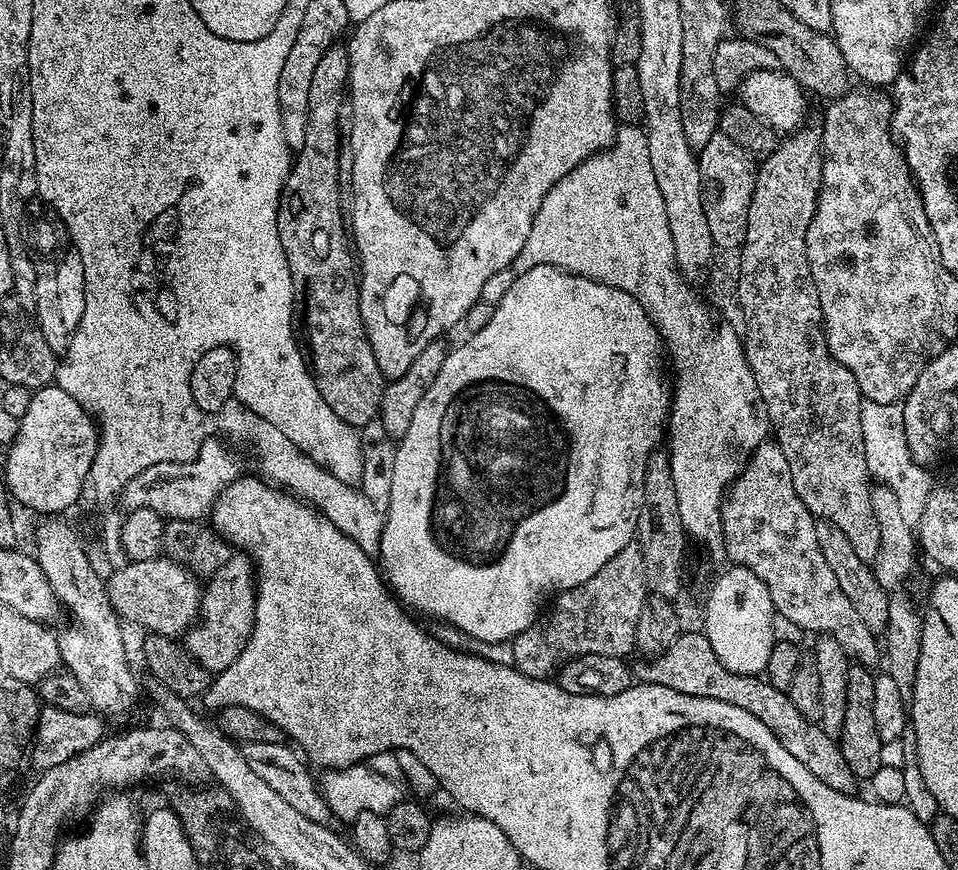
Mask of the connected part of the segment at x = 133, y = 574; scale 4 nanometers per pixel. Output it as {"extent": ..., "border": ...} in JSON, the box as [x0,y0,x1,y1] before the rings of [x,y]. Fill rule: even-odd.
{"extent":[107,558,202,638],"border":[[[157,558],[155,560],[134,560],[115,569],[107,577],[108,601],[121,621],[148,628],[149,633],[158,636],[180,638],[197,623],[200,614],[202,584],[183,564],[177,560]]]}

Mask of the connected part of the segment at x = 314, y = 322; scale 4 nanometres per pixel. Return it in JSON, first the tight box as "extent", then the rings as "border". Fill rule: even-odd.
{"extent":[278,42,386,430],"border":[[[337,42],[330,50],[326,50],[326,54],[322,54],[317,68],[314,69],[314,82],[310,82],[308,99],[306,142],[302,142],[302,146],[295,153],[286,191],[280,195],[278,230],[282,238],[282,250],[290,266],[295,303],[298,305],[298,332],[306,349],[307,364],[318,394],[338,418],[360,430],[364,424],[377,419],[386,381],[378,366],[378,358],[374,358],[374,350],[368,341],[368,331],[362,322],[358,268],[354,263],[354,248],[346,227],[346,212],[345,209],[344,212],[340,209],[342,181],[338,174],[338,152],[342,147],[342,133],[338,126],[338,110],[346,98],[347,88],[348,50],[343,43]]]}

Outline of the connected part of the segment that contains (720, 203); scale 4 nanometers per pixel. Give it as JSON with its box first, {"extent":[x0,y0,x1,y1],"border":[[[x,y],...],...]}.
{"extent":[699,130,757,249],"border":[[[717,130],[699,149],[700,177],[702,178],[702,206],[706,210],[706,223],[710,226],[710,238],[714,238],[717,249],[739,249],[744,243],[748,227],[750,202],[756,193],[757,165],[753,157],[744,152],[742,146]]]}

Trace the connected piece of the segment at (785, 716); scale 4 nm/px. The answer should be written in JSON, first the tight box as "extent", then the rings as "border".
{"extent":[634,631,858,796],"border":[[[681,631],[674,646],[670,646],[670,650],[651,657],[651,659],[641,659],[639,662],[641,664],[635,665],[634,668],[634,676],[639,683],[666,686],[666,690],[678,690],[678,694],[690,694],[698,698],[714,698],[718,702],[730,702],[730,706],[742,706],[742,710],[754,714],[754,718],[758,718],[758,722],[762,722],[768,727],[776,735],[778,742],[782,742],[782,746],[786,746],[786,750],[790,750],[790,754],[794,754],[794,758],[798,758],[798,762],[802,762],[806,766],[806,770],[810,770],[810,774],[814,774],[814,778],[818,778],[826,786],[830,786],[830,790],[838,790],[847,796],[851,796],[857,791],[858,781],[854,773],[846,766],[846,758],[842,758],[842,750],[837,737],[826,734],[826,730],[822,730],[819,723],[806,718],[806,715],[794,706],[788,693],[778,690],[766,678],[734,674],[730,670],[726,670],[726,666],[722,666],[722,662],[718,662],[718,654],[714,654],[714,646],[710,646],[703,631]]]}

